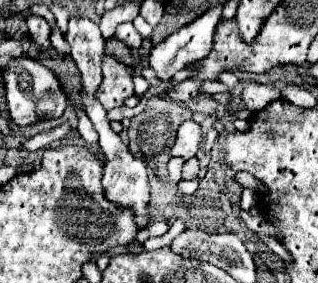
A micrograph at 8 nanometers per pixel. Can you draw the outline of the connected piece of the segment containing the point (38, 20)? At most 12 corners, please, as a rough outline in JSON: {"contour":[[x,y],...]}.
{"contour":[[28,17],[28,37],[50,51],[50,25],[42,17]]}

